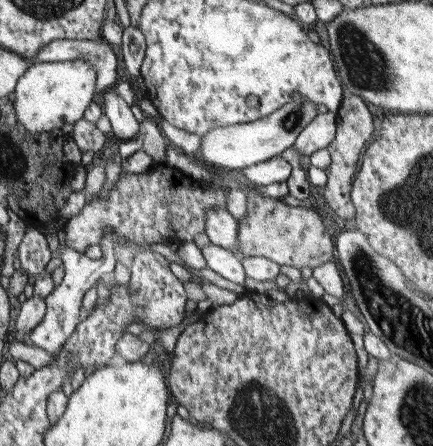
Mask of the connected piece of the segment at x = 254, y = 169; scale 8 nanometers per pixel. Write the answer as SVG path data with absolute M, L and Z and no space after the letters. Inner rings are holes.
M281 155L275 156L266 162L258 162L241 170L247 180L256 185L268 186L276 182L288 181L292 175L292 166Z

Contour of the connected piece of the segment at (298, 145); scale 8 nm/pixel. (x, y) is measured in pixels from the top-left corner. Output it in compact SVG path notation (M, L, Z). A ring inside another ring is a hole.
M334 112L319 113L319 116L299 134L293 144L294 148L302 157L307 158L316 150L326 149L336 136L336 121L337 114Z

